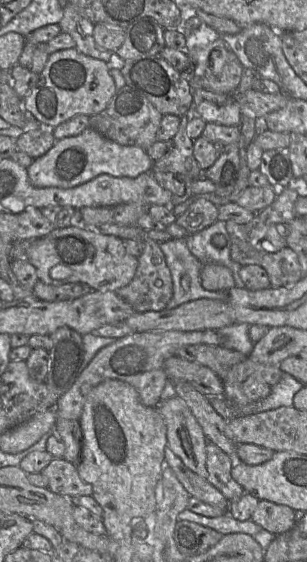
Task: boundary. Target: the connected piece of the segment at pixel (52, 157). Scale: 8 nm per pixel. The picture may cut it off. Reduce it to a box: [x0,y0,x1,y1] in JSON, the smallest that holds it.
[27,128,153,188]

